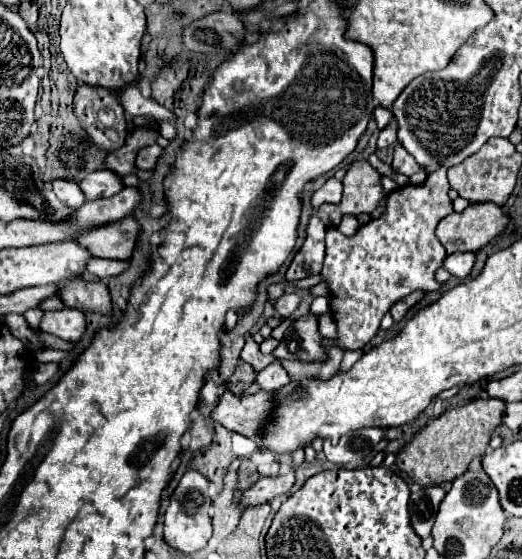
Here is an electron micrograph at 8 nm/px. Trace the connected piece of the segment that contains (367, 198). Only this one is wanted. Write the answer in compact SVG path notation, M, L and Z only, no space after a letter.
M353 162L343 178L343 198L337 208L321 208L317 216L329 228L337 228L345 214L371 214L383 198L379 172L369 162Z

